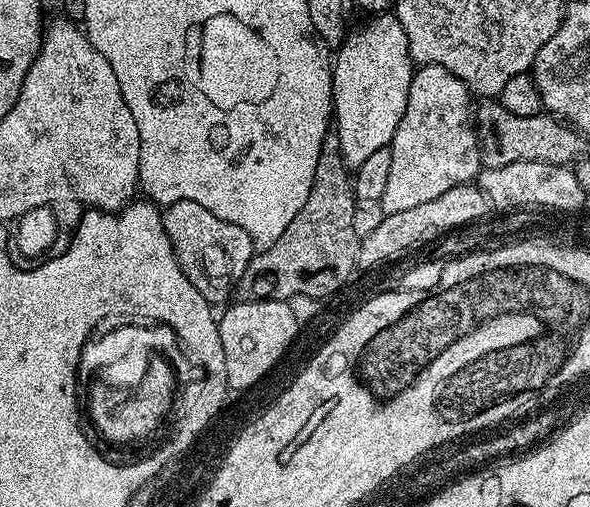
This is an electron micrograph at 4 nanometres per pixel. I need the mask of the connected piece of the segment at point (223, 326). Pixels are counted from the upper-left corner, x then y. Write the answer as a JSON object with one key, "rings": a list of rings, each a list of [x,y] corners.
{"rings":[[[243,301],[230,304],[225,314],[220,314],[219,343],[223,343],[229,367],[229,380],[233,385],[249,385],[257,380],[278,353],[289,344],[297,321],[287,301]]]}

